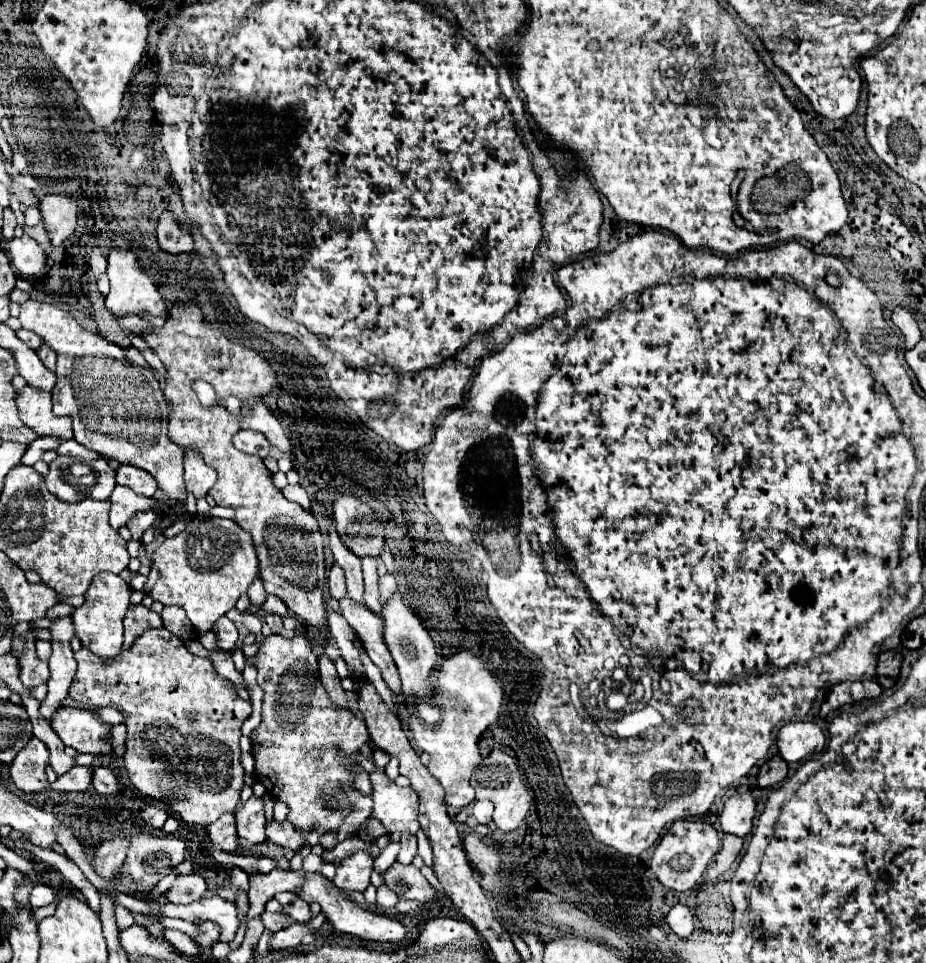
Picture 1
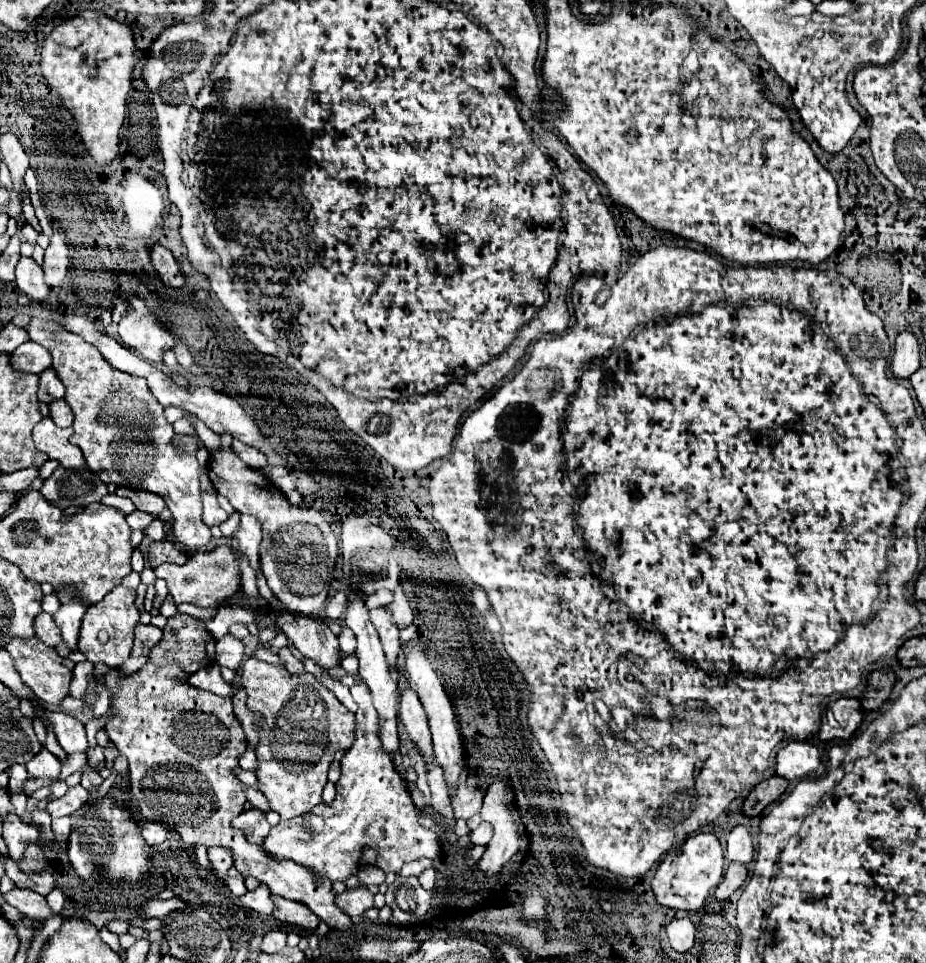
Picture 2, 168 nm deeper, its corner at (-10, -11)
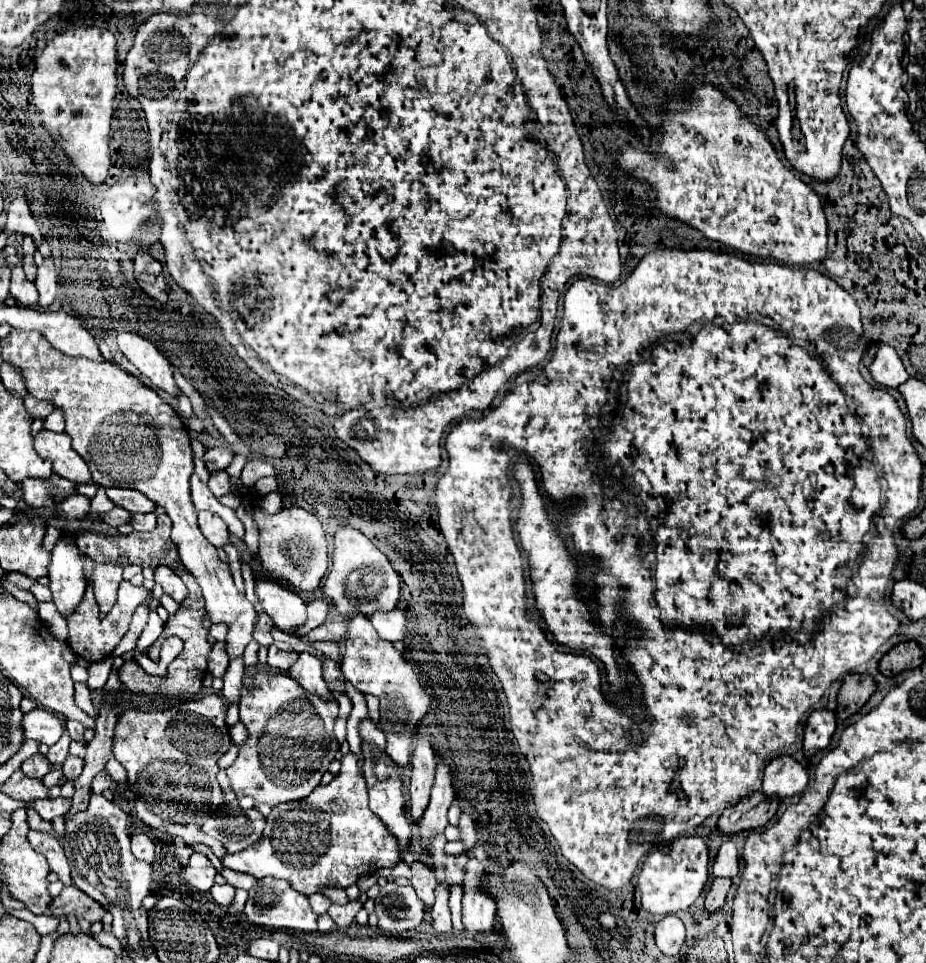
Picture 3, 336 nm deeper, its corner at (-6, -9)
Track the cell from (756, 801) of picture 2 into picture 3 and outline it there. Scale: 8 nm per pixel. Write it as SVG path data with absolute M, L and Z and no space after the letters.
M762 791L754 793L750 801L740 801L738 805L724 809L718 819L718 829L726 835L740 833L744 829L756 829L768 823L768 807L776 807L778 799L764 797Z

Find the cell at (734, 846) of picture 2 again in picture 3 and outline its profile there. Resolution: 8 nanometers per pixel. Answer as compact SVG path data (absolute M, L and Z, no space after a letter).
M724 841L724 845L720 847L714 865L712 865L712 873L714 877L728 877L734 879L738 875L738 851L734 841Z

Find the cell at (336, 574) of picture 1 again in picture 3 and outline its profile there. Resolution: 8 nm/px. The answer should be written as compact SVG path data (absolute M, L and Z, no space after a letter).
M326 597L312 599L308 603L308 619L306 619L306 623L298 625L298 629L294 629L294 635L302 637L302 635L310 633L312 629L316 629L320 623L324 623L324 619L328 615L328 609L330 609L330 603L326 601Z

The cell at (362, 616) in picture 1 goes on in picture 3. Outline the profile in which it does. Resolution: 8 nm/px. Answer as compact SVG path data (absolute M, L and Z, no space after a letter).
M428 743L418 745L412 757L412 771L410 771L410 783L408 783L410 815L414 823L418 823L418 819L428 807L430 789L434 785L434 769L436 769L434 749Z

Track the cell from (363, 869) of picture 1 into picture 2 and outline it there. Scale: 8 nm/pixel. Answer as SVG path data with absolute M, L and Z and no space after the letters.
M360 885L358 889L346 889L338 895L338 907L342 907L352 919L358 919L374 905L374 893L368 891L366 885Z

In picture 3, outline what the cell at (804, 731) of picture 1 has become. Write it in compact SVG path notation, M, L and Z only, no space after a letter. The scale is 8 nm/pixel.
M788 755L776 757L766 767L762 793L766 797L778 797L780 801L786 797L794 797L804 791L800 789L800 779L806 779L806 785L808 785L808 773L798 761L794 761Z

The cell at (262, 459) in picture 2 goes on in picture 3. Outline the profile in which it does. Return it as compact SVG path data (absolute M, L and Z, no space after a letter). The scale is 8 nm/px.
M212 445L204 453L204 465L206 465L208 473L226 471L226 467L232 463L232 459L234 459L234 453L222 445Z

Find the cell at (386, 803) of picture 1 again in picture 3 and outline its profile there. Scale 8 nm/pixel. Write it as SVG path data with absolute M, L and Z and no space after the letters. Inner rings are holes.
M356 755L342 757L342 771L328 785L318 785L310 797L272 807L266 817L266 829L252 847L234 855L222 855L222 867L254 875L286 879L304 895L322 891L322 885L354 885L360 875L374 873L398 863L398 843L390 837L386 825L374 817L368 807L368 791L358 767ZM326 827L330 841L326 841Z

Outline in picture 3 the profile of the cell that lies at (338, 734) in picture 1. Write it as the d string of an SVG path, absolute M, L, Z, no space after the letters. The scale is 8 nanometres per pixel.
M258 665L258 673L254 675L256 687L252 691L242 689L240 719L248 729L248 739L238 749L238 757L226 769L226 775L230 779L230 789L238 797L250 795L256 803L274 807L308 797L330 769L338 751L332 733L338 717L338 703L322 701L290 677L270 677L266 667L268 665Z

